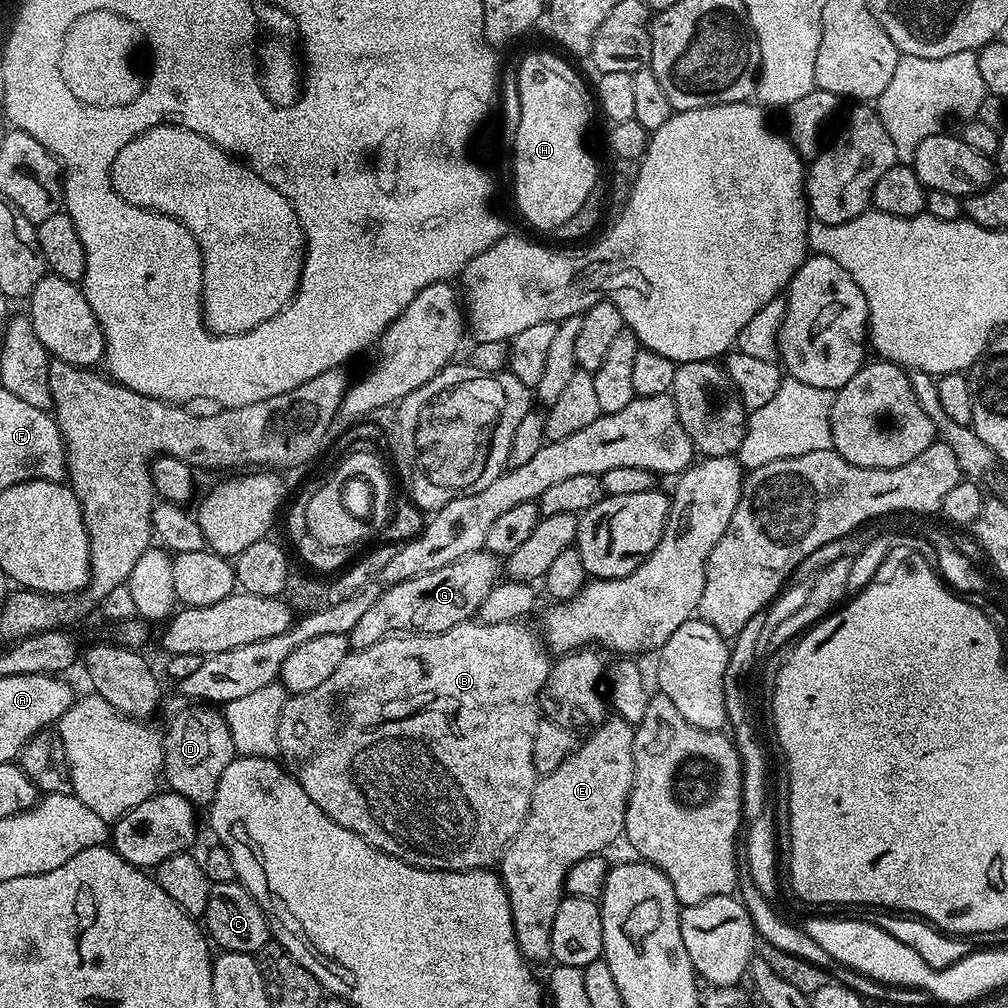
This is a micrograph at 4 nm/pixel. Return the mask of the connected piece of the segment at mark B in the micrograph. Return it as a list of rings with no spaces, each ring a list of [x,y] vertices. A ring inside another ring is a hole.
[[[514,620],[498,622],[497,624],[469,622],[454,626],[445,632],[387,636],[378,642],[374,642],[374,646],[349,651],[347,658],[342,662],[342,666],[338,666],[338,670],[334,670],[334,674],[330,674],[330,678],[326,678],[326,682],[322,682],[322,686],[314,686],[314,690],[306,690],[306,694],[289,695],[288,700],[284,703],[284,709],[278,722],[279,759],[282,761],[283,767],[292,773],[292,777],[302,786],[302,790],[306,790],[306,794],[310,794],[310,798],[314,798],[314,802],[319,808],[334,822],[338,822],[338,826],[346,826],[350,830],[354,830],[354,834],[366,838],[366,842],[370,842],[370,846],[374,846],[402,862],[413,864],[419,868],[440,868],[444,872],[465,872],[475,868],[491,869],[504,855],[505,848],[518,834],[518,830],[522,830],[522,822],[526,822],[526,814],[530,810],[530,798],[534,794],[534,786],[538,779],[534,770],[534,730],[538,730],[538,722],[542,719],[540,693],[544,690],[544,683],[548,677],[548,671],[552,668],[553,661],[550,659],[550,653],[543,639],[537,633],[535,636],[526,625],[527,623]]]

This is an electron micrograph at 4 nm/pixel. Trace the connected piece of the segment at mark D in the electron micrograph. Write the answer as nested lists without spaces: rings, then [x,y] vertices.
[[[204,702],[187,705],[168,724],[164,738],[164,771],[162,780],[171,791],[186,798],[193,806],[211,805],[222,770],[230,766],[238,753],[234,738],[230,738],[230,726],[226,726],[224,713],[219,707]]]

